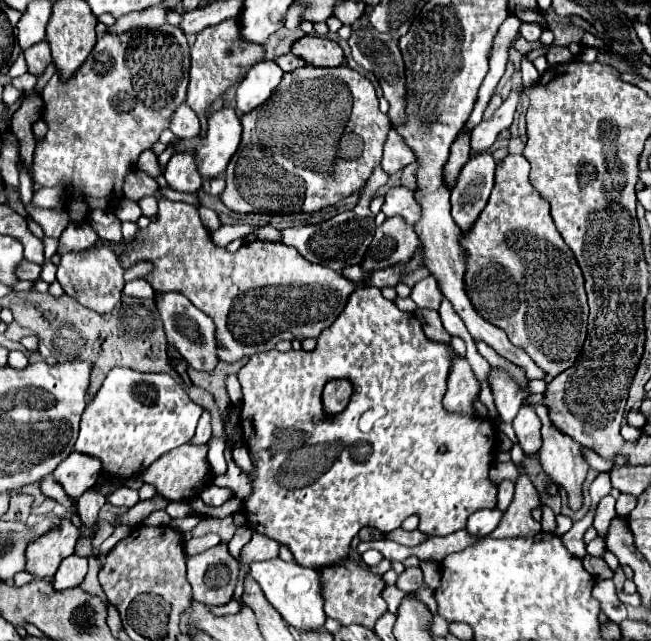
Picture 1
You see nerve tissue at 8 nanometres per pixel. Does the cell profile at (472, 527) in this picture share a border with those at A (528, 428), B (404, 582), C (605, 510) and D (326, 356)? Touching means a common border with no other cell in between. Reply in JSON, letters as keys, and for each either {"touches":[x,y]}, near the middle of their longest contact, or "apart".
{"A":"apart","B":"apart","C":"apart","D":{"touches":[475,512]}}

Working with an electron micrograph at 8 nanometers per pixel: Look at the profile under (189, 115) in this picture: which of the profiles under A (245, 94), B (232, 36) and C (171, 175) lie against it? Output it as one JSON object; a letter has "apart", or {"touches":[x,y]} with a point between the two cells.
{"A":"apart","B":{"touches":[191,108]},"C":"apart"}

